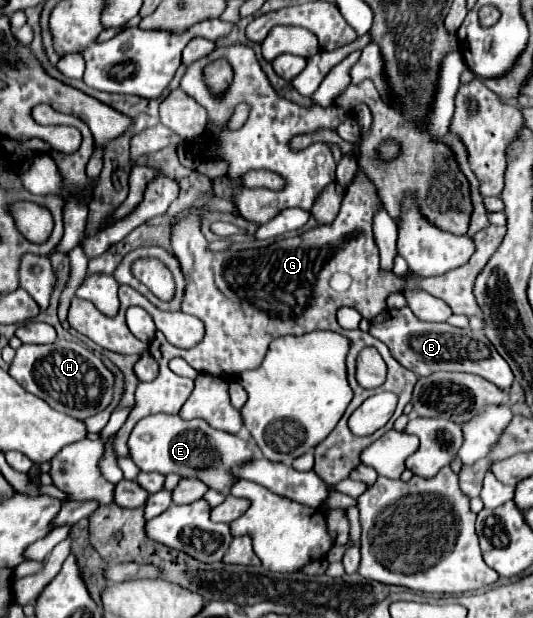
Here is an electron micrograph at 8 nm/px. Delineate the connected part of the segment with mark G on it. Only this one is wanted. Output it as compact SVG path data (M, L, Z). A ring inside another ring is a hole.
M359 170L359 176L355 178L355 182L345 192L339 216L335 218L333 224L317 226L313 230L307 230L301 236L281 238L267 248L255 248L255 250L243 250L243 252L235 252L235 250L209 252L207 250L207 240L201 232L203 212L205 210L207 212L211 212L211 210L231 212L233 210L233 206L219 196L213 196L203 208L191 210L183 220L173 224L171 226L171 248L173 248L175 256L179 258L181 270L185 276L185 296L181 300L181 312L193 314L193 316L203 320L205 338L199 346L195 346L191 350L179 350L179 348L171 346L161 332L155 332L155 338L149 346L149 352L159 362L161 372L153 382L145 382L145 384L137 386L135 406L133 406L127 422L119 428L119 432L115 434L115 440L113 440L115 454L117 456L129 456L127 438L129 438L129 432L133 430L133 424L137 420L141 420L149 414L177 414L191 394L194 381L181 378L171 372L168 366L171 358L181 356L197 372L203 372L209 376L235 378L245 370L253 370L253 368L261 366L265 352L267 352L267 346L273 338L279 338L285 334L307 334L311 330L335 330L335 332L353 340L346 358L346 367L348 382L353 388L355 396L353 396L349 408L345 410L345 416L339 420L337 428L315 448L313 470L329 486L345 480L349 476L349 472L359 464L361 450L365 446L369 446L371 442L375 442L381 436L381 430L391 430L393 422L403 414L405 404L411 402L411 394L413 394L413 386L417 382L417 376L411 370L403 368L389 354L389 348L381 340L366 338L366 335L370 334L361 331L359 328L354 330L341 328L337 324L335 312L341 306L353 306L357 310L361 306L363 318L373 318L387 308L385 300L389 294L419 288L419 290L429 292L431 296L441 298L453 310L453 314L465 314L465 316L479 314L479 306L475 302L471 288L473 288L475 276L481 272L481 268L487 264L491 254L497 250L497 246L501 244L505 230L507 230L505 226L493 226L493 224L479 230L473 236L475 252L473 252L471 260L461 268L449 270L441 276L427 276L427 278L425 276L413 276L411 272L407 272L405 276L397 276L393 270L383 270L381 262L379 262L379 248L375 244L373 230L371 230L371 220L373 220L373 214L377 212L377 202L379 202L379 196L377 196L375 186ZM335 272L347 272L353 278L347 292L335 292L329 286L329 278ZM367 346L379 348L379 352L387 364L385 384L379 388L373 388L373 390L361 388L357 378L355 378L355 358ZM385 390L395 392L399 396L399 404L397 404L393 418L381 430L377 430L371 436L365 436L365 438L353 436L351 430L347 428L347 418L369 396L373 396L377 392L385 392Z

